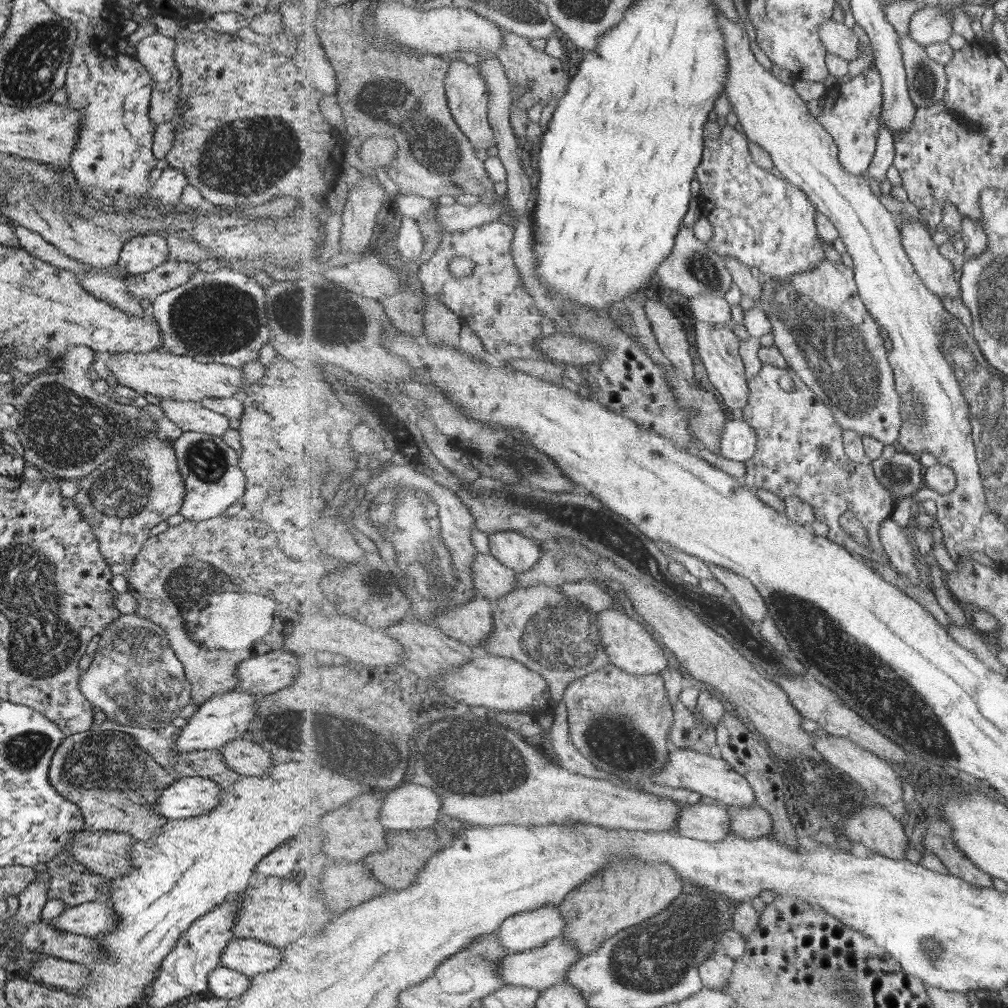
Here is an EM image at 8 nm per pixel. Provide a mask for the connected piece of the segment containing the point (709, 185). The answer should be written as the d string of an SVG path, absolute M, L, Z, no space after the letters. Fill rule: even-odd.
M725 124L720 136L717 139L706 137L704 145L704 155L696 178L702 195L713 205L713 208L707 208L707 212L703 212L714 230L711 240L707 242L709 250L723 258L737 257L743 266L749 266L775 282L787 282L795 274L806 273L819 266L825 257L816 223L819 212L806 191L785 177L775 176L769 169L757 166L749 152L748 136L743 131L735 130L734 126Z

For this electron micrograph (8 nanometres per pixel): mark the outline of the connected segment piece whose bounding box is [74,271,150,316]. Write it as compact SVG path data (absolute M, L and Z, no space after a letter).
M75 273L77 284L83 287L95 298L109 303L111 306L122 310L129 316L149 315L148 310L144 310L139 305L139 299L134 297L124 284L109 275L97 275L97 273Z

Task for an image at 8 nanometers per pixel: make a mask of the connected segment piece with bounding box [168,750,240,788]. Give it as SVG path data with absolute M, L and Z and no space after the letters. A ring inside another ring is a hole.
M201 750L181 753L175 758L173 771L168 770L175 778L203 777L216 782L220 788L231 786L240 777L235 771L227 768L217 751Z

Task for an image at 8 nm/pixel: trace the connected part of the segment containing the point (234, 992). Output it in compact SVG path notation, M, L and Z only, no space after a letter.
M221 966L214 968L206 980L206 996L214 998L239 998L249 983L249 977Z

